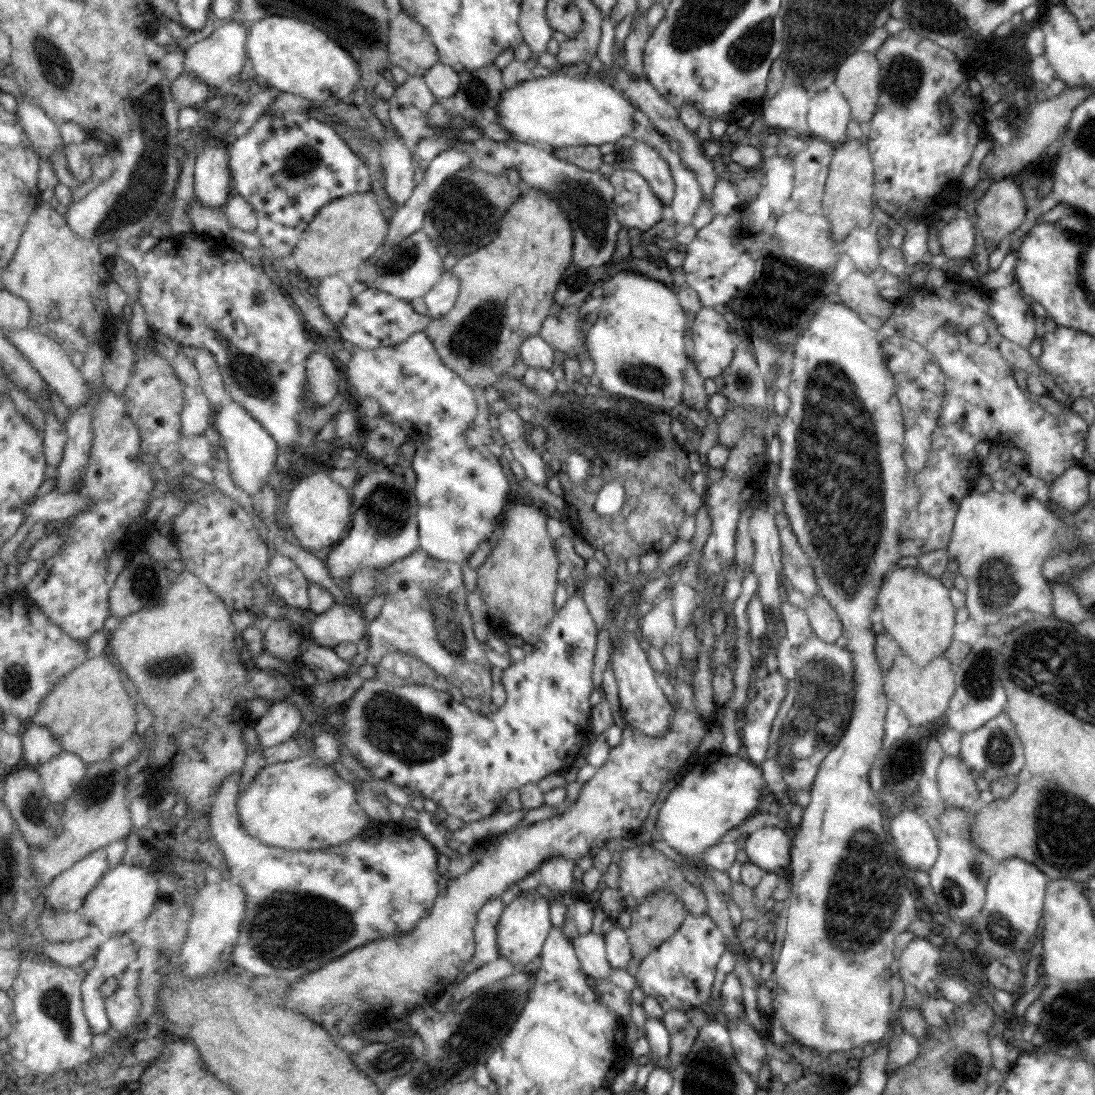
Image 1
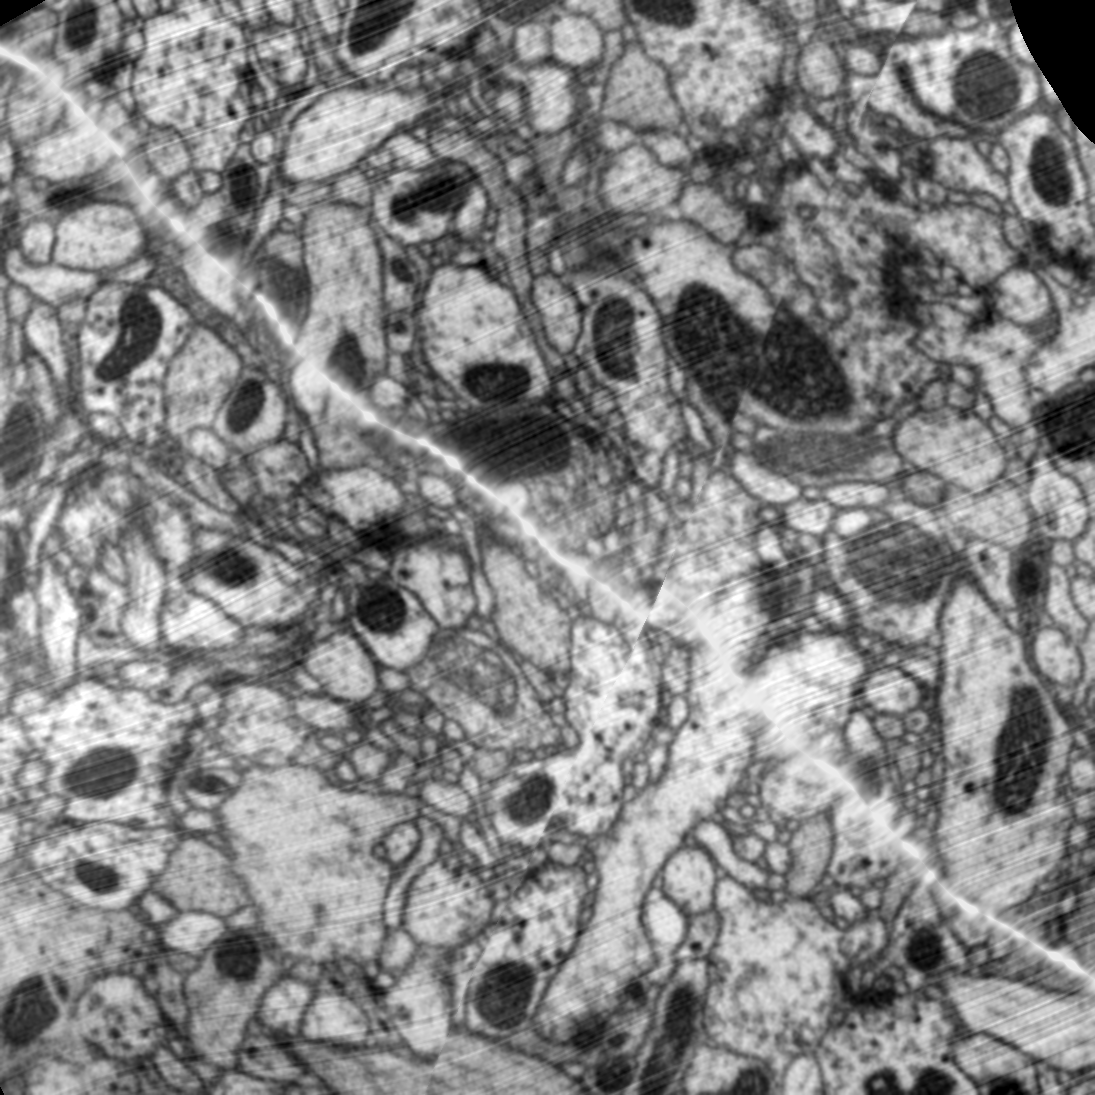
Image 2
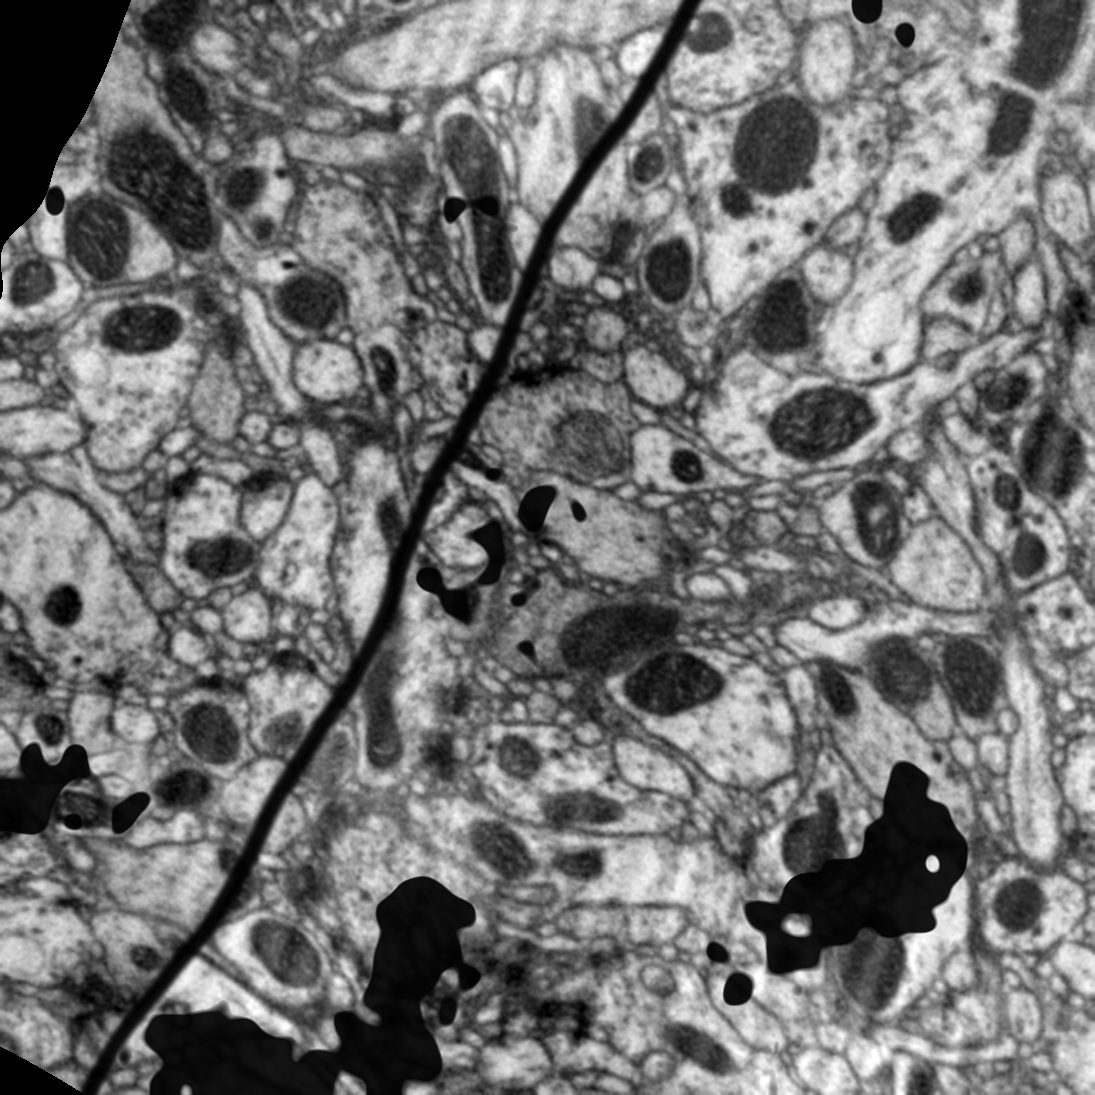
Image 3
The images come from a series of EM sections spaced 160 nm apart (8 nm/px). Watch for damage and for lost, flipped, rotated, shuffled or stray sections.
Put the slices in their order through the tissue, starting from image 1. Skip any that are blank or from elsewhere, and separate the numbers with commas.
1, 2, 3

